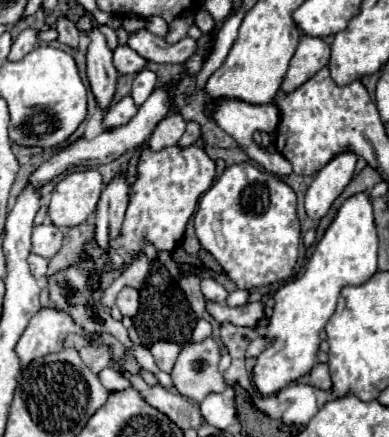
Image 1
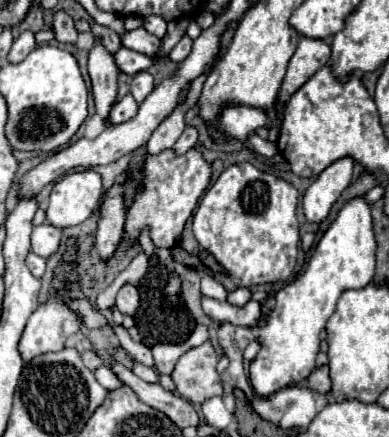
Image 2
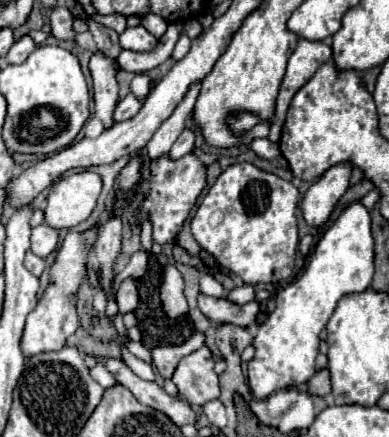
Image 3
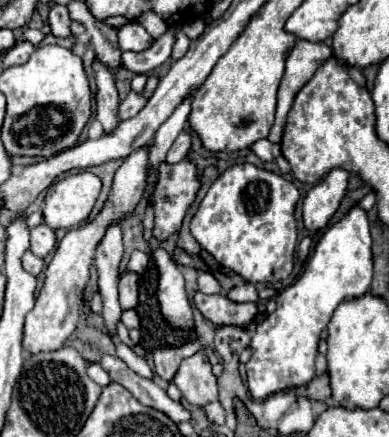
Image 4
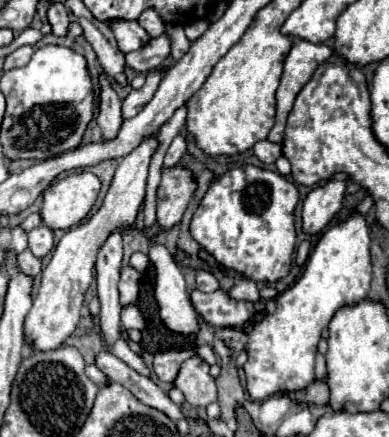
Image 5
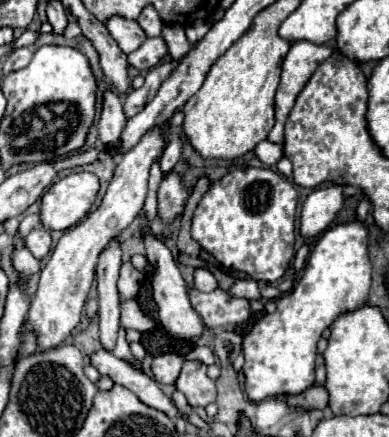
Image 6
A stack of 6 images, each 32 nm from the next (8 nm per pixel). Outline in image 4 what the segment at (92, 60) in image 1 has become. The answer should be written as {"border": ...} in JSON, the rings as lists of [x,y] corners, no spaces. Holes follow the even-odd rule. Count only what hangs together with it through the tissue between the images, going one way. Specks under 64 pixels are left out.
{"border":[[[94,58],[92,70],[96,80],[96,118],[102,122],[104,132],[110,132],[118,124],[116,108],[120,102],[114,72],[100,58]]]}

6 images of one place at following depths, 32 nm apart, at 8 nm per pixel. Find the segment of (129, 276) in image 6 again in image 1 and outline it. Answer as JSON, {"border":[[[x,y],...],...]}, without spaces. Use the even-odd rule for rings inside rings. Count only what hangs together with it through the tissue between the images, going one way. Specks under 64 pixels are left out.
{"border":[[[124,288],[116,298],[116,306],[118,306],[122,316],[130,316],[132,318],[138,312],[138,290]]]}

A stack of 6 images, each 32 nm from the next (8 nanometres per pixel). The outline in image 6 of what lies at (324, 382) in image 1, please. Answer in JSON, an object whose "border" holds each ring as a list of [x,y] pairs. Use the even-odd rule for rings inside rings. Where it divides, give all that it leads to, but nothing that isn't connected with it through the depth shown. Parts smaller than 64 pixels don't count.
{"border":[[[312,384],[308,390],[304,390],[302,394],[298,396],[284,396],[284,400],[290,404],[290,406],[302,406],[306,410],[312,410],[312,408],[326,408],[328,406],[328,390],[324,386],[318,386],[318,384]]]}

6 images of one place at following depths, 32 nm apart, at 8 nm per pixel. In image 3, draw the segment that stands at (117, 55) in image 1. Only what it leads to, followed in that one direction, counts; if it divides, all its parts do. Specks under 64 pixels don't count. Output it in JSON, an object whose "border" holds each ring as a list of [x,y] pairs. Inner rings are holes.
{"border":[[[168,24],[166,34],[160,38],[158,48],[154,48],[152,52],[138,54],[138,52],[132,52],[132,50],[122,50],[116,58],[118,68],[136,74],[136,72],[148,72],[150,68],[162,64],[164,60],[170,58],[172,48],[176,46],[182,30],[184,30],[184,24]]]}

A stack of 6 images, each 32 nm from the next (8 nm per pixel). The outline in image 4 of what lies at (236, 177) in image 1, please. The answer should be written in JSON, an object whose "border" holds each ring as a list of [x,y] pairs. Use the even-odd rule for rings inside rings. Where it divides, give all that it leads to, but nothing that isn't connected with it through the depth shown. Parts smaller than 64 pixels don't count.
{"border":[[[248,162],[236,164],[236,166],[230,166],[228,170],[224,170],[216,178],[216,182],[210,186],[208,194],[200,202],[198,212],[194,214],[194,218],[190,222],[190,230],[192,230],[192,236],[196,238],[196,242],[204,250],[208,250],[224,268],[236,272],[246,282],[276,284],[276,282],[288,278],[294,270],[294,250],[296,250],[296,242],[298,242],[294,208],[296,208],[298,198],[300,198],[298,188],[292,182],[284,180],[282,176],[256,168],[254,164],[248,164]]]}

